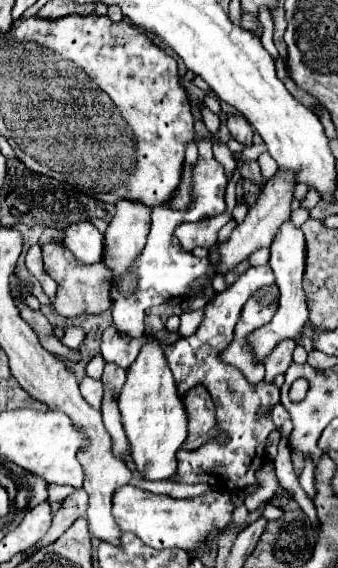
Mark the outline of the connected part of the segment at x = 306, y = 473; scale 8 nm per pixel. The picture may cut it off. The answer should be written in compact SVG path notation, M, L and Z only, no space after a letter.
M305 456L305 467L299 476L298 480L303 490L313 500L316 493L315 490L315 477L314 477L314 464L311 462L310 456Z

